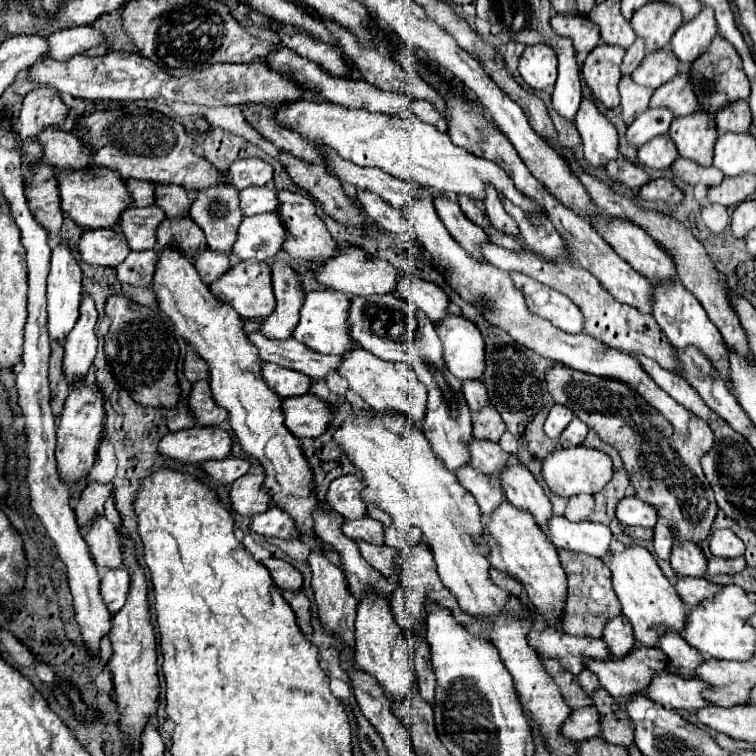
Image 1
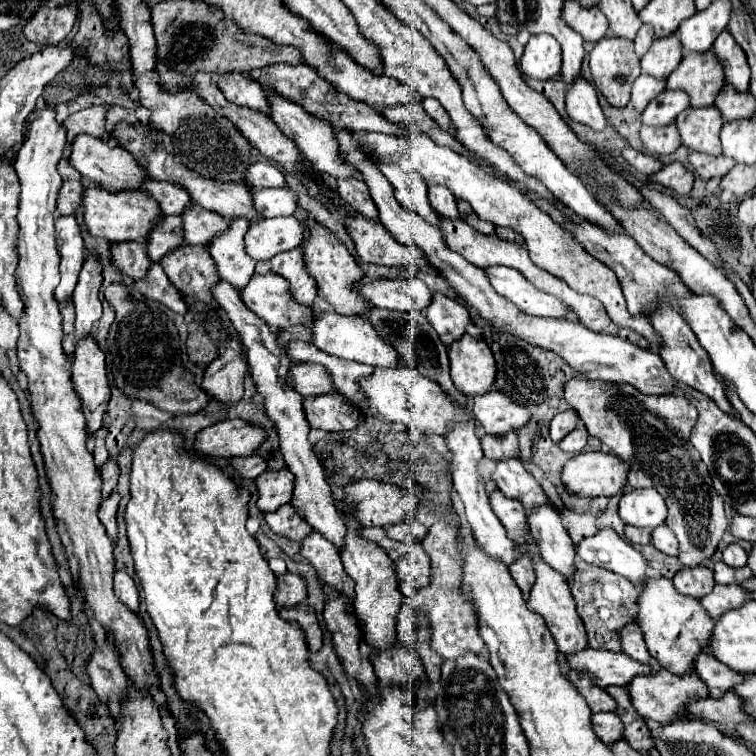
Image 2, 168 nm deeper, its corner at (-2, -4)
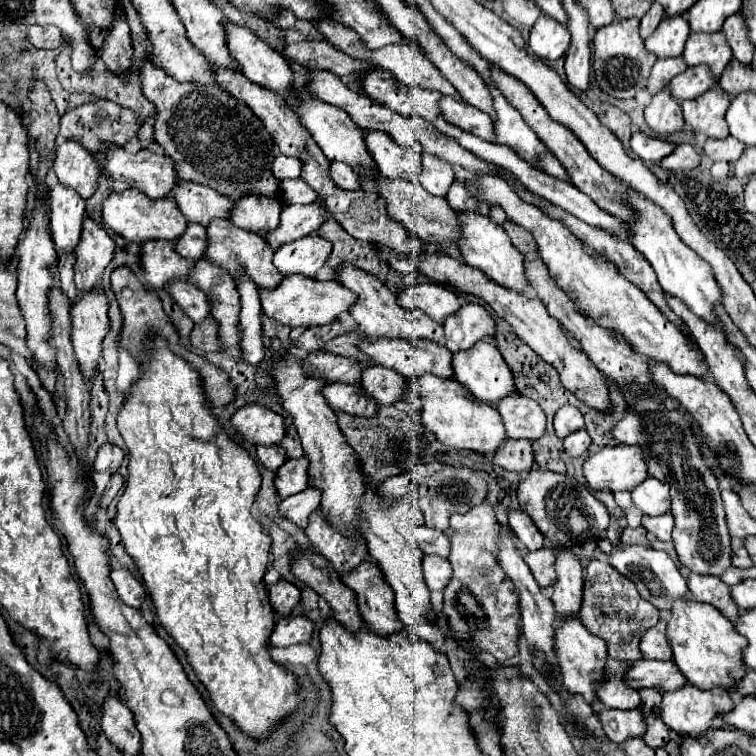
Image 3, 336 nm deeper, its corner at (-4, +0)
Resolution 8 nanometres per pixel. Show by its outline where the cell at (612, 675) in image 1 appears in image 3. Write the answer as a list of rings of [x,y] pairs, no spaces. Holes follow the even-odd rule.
[[[685,685],[677,691],[661,691],[663,693],[663,703],[661,703],[661,719],[665,721],[665,725],[679,733],[679,735],[691,735],[691,737],[699,737],[705,735],[707,729],[717,727],[719,715],[731,711],[731,707],[735,705],[733,699],[729,697],[729,691],[723,691],[721,687],[715,689],[699,689],[695,685]]]

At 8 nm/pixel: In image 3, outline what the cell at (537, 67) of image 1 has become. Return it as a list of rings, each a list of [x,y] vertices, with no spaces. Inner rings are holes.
[[[539,15],[535,25],[531,27],[531,37],[529,37],[529,47],[531,53],[539,59],[555,61],[563,57],[571,41],[571,35],[567,27],[559,27],[555,19],[547,19],[547,15]]]

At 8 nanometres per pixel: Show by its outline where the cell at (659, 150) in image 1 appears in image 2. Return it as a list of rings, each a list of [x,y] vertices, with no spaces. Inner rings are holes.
[[[675,123],[667,125],[667,127],[641,127],[641,141],[643,141],[647,153],[653,157],[671,155],[681,145]]]

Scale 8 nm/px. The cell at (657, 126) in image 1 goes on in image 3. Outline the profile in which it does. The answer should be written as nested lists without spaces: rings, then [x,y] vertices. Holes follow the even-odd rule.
[[[687,67],[687,71],[683,71],[681,75],[677,75],[671,83],[669,83],[669,91],[673,93],[675,99],[685,101],[685,99],[695,99],[699,95],[703,95],[705,91],[709,91],[717,81],[711,79],[711,69],[709,67]]]

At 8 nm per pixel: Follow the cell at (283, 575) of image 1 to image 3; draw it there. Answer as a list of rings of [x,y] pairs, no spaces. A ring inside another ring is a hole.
[[[279,581],[277,585],[273,585],[269,589],[269,603],[273,607],[275,617],[291,615],[291,611],[299,603],[299,597],[301,597],[299,589],[289,581]]]

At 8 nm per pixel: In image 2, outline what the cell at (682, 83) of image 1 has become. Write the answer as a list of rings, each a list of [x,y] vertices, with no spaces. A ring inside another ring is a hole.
[[[713,51],[687,53],[679,67],[667,77],[667,89],[685,91],[691,107],[713,105],[723,87],[723,67]]]

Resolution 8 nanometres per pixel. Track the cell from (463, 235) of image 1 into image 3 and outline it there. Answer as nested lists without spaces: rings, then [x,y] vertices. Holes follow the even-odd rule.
[[[423,153],[423,169],[417,181],[419,185],[423,185],[431,195],[445,197],[453,179],[455,179],[455,171],[451,163],[439,161],[435,155]]]

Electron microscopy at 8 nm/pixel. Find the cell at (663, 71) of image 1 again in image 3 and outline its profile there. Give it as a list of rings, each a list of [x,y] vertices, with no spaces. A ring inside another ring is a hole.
[[[685,15],[665,17],[653,35],[645,39],[645,47],[653,51],[659,59],[679,57],[685,49],[685,41],[689,37],[689,27]]]

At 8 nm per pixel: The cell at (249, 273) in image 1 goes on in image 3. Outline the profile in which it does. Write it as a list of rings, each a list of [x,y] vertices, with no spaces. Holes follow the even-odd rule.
[[[287,275],[277,289],[259,291],[259,295],[263,313],[267,317],[289,327],[305,327],[305,329],[335,321],[339,313],[347,311],[355,303],[355,293],[339,285],[335,279],[317,281],[317,279],[305,279],[305,275]]]

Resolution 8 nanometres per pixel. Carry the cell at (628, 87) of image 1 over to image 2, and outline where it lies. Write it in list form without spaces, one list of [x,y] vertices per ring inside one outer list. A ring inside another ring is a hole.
[[[641,73],[631,89],[631,103],[635,107],[637,113],[641,113],[661,91],[665,89],[665,81],[663,79],[655,79],[651,75]]]

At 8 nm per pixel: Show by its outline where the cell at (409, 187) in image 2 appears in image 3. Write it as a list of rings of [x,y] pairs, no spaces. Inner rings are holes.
[[[363,129],[365,147],[379,171],[391,179],[407,179],[415,181],[421,173],[421,147],[409,145],[401,147],[383,131]]]

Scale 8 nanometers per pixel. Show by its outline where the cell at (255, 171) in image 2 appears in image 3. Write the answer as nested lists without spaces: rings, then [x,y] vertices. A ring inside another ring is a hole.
[[[279,155],[273,161],[273,175],[283,181],[283,179],[295,179],[301,175],[301,159]]]

